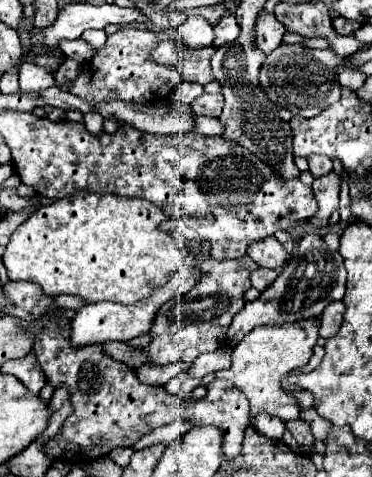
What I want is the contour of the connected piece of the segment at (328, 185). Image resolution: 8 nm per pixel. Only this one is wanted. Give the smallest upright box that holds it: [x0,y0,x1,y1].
[308,174,340,230]

